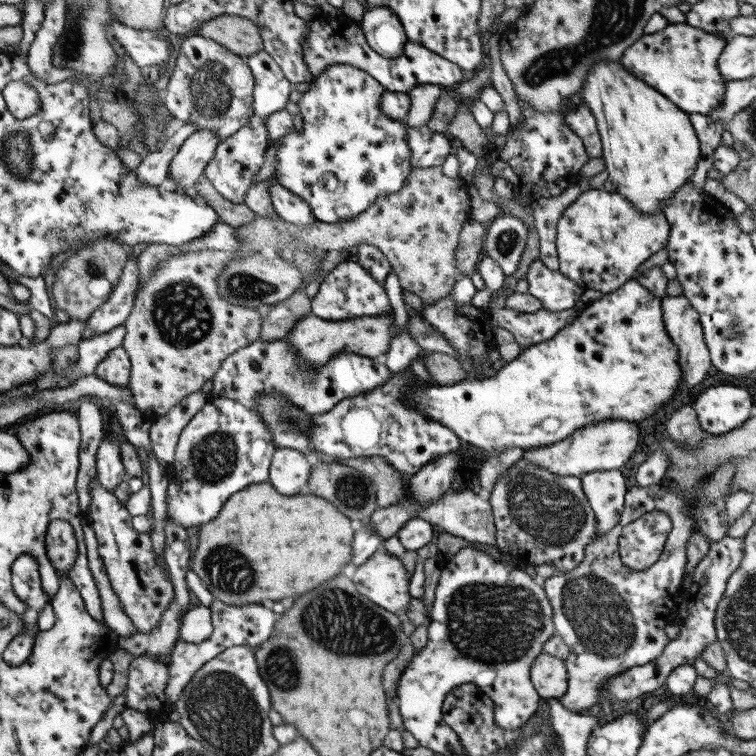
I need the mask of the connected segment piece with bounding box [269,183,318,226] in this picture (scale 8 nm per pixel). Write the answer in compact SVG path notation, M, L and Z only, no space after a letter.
M274 183L269 191L275 212L286 222L298 226L308 226L314 221L318 221L308 204L280 183Z

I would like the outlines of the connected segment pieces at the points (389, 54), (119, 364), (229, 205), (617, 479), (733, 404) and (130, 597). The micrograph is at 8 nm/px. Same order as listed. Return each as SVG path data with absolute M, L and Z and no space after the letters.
M379 6L366 11L359 25L368 46L384 58L397 58L402 55L404 46L409 42L400 19L391 8Z
M122 346L111 350L106 358L95 368L96 375L102 380L123 387L129 384L131 360L126 349Z
M208 180L196 183L193 190L197 191L197 194L217 212L219 218L231 227L246 226L255 219L255 212L252 212L246 204L243 202L236 204L224 198Z
M620 469L595 470L581 476L581 485L596 516L596 537L600 538L622 519L628 492L626 478Z
M739 386L709 387L695 399L694 410L709 434L726 434L742 426L755 410L753 394Z
M96 475L91 482L91 495L92 502L86 518L96 532L98 553L110 580L110 587L118 595L122 610L134 623L137 632L148 634L161 623L163 612L176 596L167 564L165 560L164 563L157 561L150 535L133 528L128 510L113 492L108 492L98 482Z

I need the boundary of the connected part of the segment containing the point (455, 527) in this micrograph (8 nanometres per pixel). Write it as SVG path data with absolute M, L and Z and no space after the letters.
M451 489L442 498L433 502L432 505L422 509L422 511L418 511L418 515L414 518L426 520L426 522L442 528L444 532L468 542L496 547L496 528L491 505L489 500L480 493L476 494L468 489L461 491Z

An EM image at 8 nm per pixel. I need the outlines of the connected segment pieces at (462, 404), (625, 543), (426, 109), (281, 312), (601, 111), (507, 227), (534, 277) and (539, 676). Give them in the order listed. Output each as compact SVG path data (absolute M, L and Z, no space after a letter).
M635 278L626 281L618 290L611 293L605 293L599 300L595 300L586 305L568 326L559 330L554 338L541 342L540 344L529 346L520 352L511 362L505 362L496 368L496 374L492 374L482 380L467 379L460 383L454 383L452 386L427 385L419 391L408 393L405 400L415 404L417 410L423 412L424 417L431 418L434 422L439 422L454 431L464 442L470 443L474 448L478 448L485 455L484 460L491 454L502 452L503 450L520 447L527 448L545 447L570 436L575 430L581 429L584 425L591 422L600 422L608 419L622 419L634 421L648 420L656 416L660 410L664 410L668 404L681 392L681 380L683 370L678 364L679 352L674 341L668 336L665 329L665 322L662 316L662 299L654 296L645 286L642 286Z
M652 512L620 530L619 554L621 561L634 571L650 569L659 560L672 522L668 516Z
M430 83L416 85L414 89L408 91L410 109L408 109L408 115L404 118L406 125L418 128L427 124L427 120L430 120L432 114L434 114L436 102L443 92L444 89L441 85Z
M299 288L290 298L264 310L259 340L268 342L287 338L299 319L311 313L311 300L304 288Z
M620 61L596 62L594 68L588 72L580 93L582 103L596 119L606 172L610 181L616 184L616 192L625 196L642 214L662 213L661 206L674 196L680 186L690 181L692 174L698 169L698 160L701 157L700 141L689 115L674 106L658 90L650 88L647 82L622 68Z
M506 214L487 224L485 254L502 267L506 277L518 268L528 232L520 219Z
M536 259L531 263L525 277L529 284L528 293L541 302L543 309L552 313L575 308L576 301L580 300L580 296L584 291L582 287L577 286L574 281L566 278L559 271L546 268L546 265L540 259Z
M542 652L533 662L531 681L542 700L561 698L568 684L565 661Z

